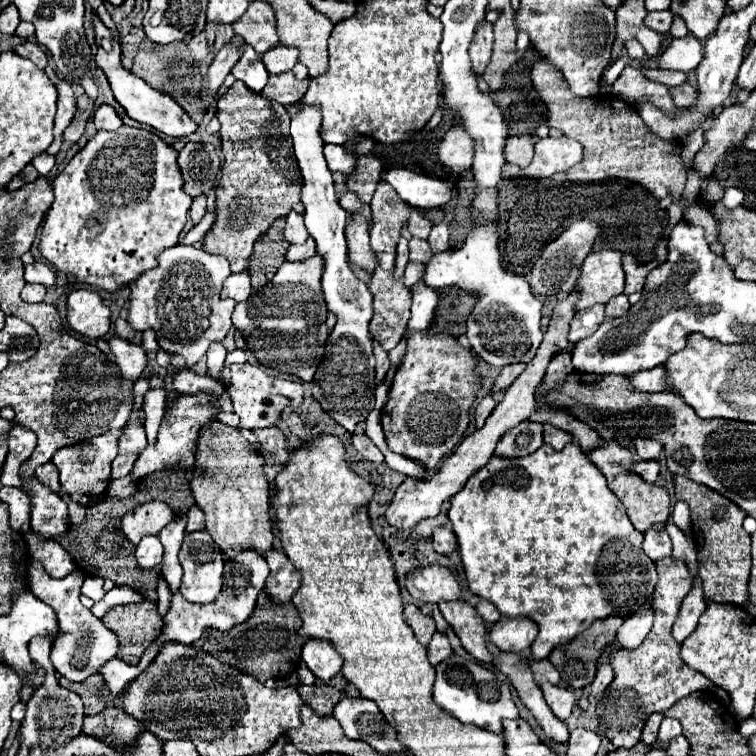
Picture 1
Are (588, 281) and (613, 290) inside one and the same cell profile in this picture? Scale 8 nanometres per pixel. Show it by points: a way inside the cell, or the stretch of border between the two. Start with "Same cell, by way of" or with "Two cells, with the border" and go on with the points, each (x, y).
Same cell, by way of (601, 282)

